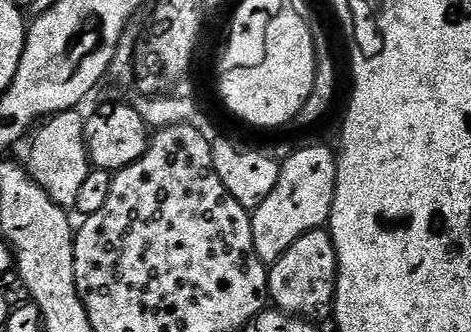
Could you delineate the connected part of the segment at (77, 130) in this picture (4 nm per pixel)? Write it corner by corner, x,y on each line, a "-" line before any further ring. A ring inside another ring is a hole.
74,109
48,118
33,139
27,162
27,169
36,183
53,202
68,211
75,208
79,188
91,169
85,145
85,119
79,114

